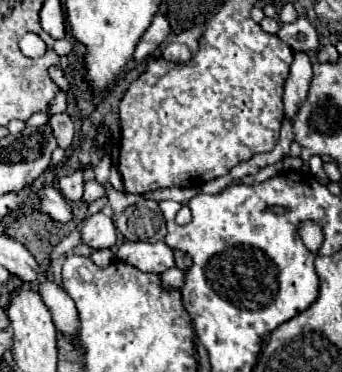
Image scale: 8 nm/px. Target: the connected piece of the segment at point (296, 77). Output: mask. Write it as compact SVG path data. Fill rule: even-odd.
M294 52L294 62L290 66L290 76L284 84L284 112L288 118L294 118L296 116L296 110L302 106L306 94L308 94L308 88L310 88L310 80L312 80L312 60L306 52Z

